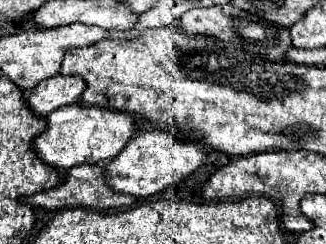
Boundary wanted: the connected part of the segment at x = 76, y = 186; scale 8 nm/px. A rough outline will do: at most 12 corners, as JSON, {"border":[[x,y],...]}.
{"border":[[99,165],[71,167],[65,181],[25,199],[33,207],[89,207],[135,205],[115,195]]}

